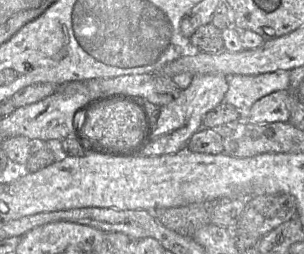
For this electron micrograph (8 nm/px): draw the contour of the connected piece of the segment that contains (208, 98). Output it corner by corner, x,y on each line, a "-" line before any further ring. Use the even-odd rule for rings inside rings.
195,74
189,87
180,95
161,107
152,138
144,149
142,156
162,156
175,154
187,146
188,141
203,125
203,117
207,112
223,103
228,91
228,77
219,74

